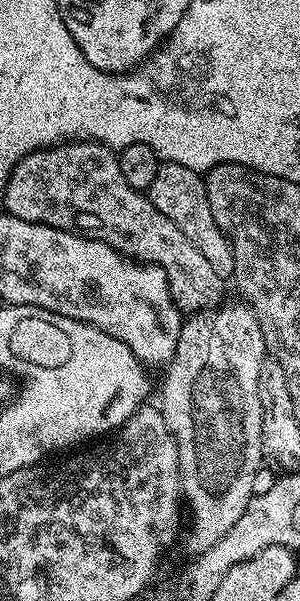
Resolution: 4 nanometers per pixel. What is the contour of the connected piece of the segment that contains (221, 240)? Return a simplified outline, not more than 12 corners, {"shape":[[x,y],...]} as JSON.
{"shape":[[160,162],[145,194],[213,273],[227,281],[235,258],[213,221],[200,172]]}

